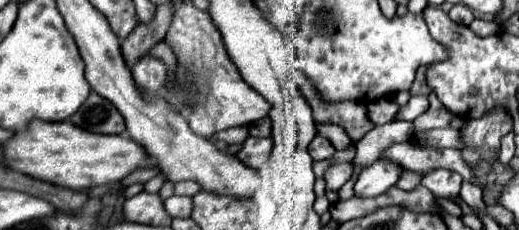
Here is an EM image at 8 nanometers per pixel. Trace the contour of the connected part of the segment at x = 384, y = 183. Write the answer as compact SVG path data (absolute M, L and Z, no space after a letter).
M377 159L371 167L363 169L355 183L355 195L377 197L393 187L401 177L403 167L391 159Z

